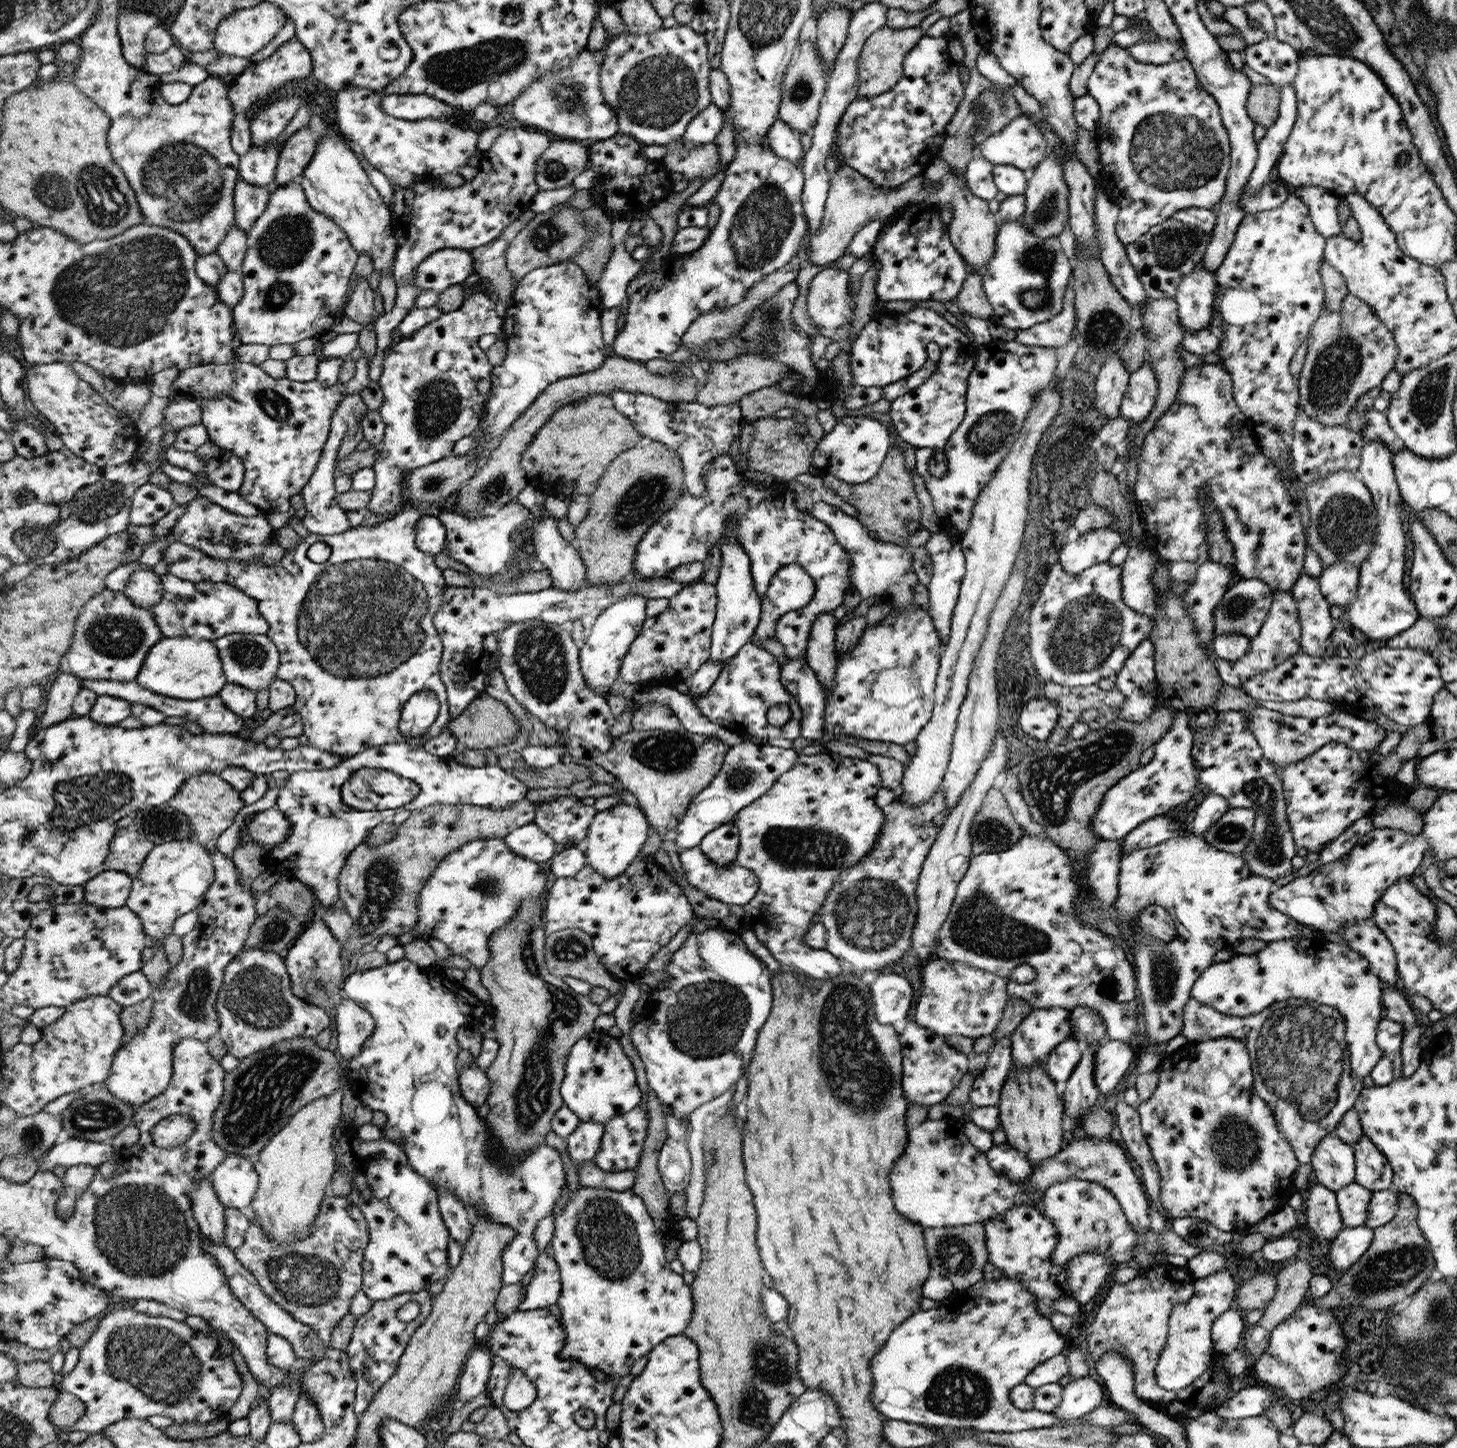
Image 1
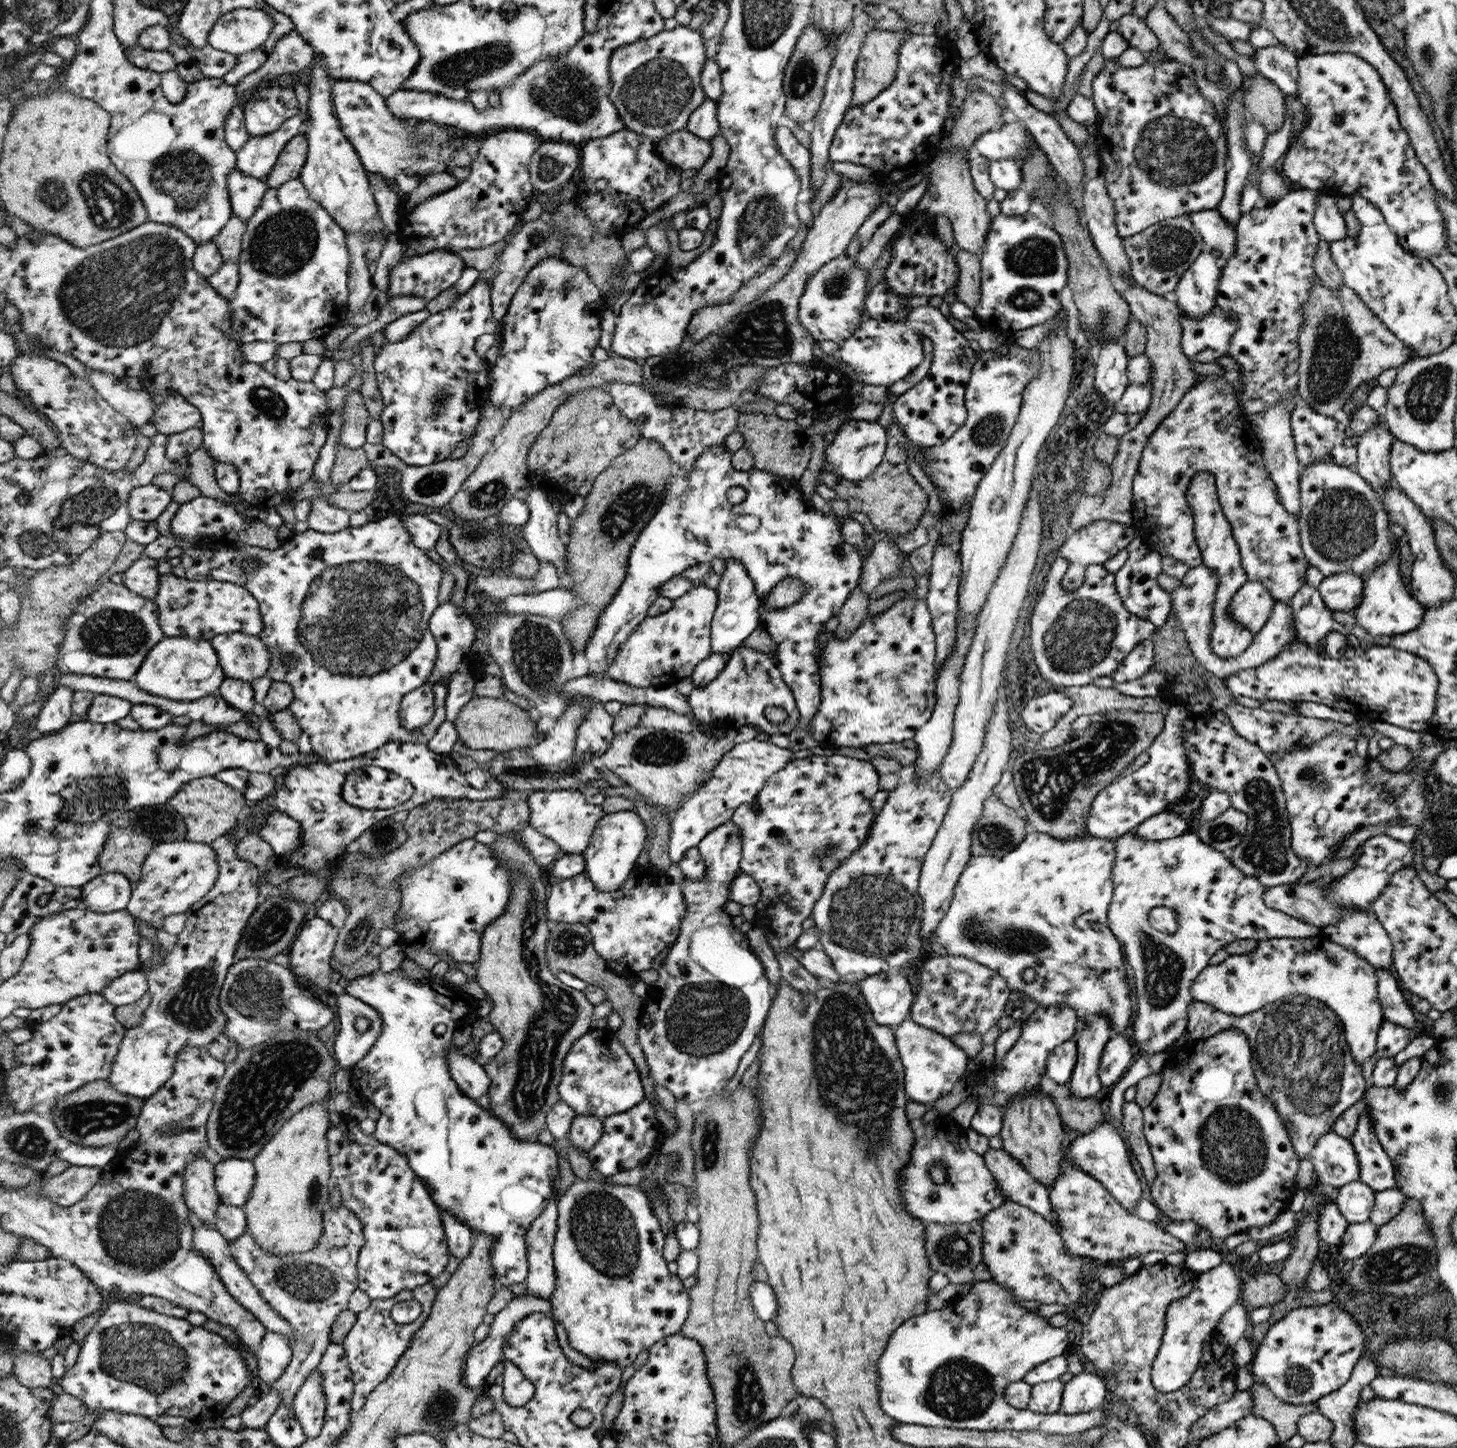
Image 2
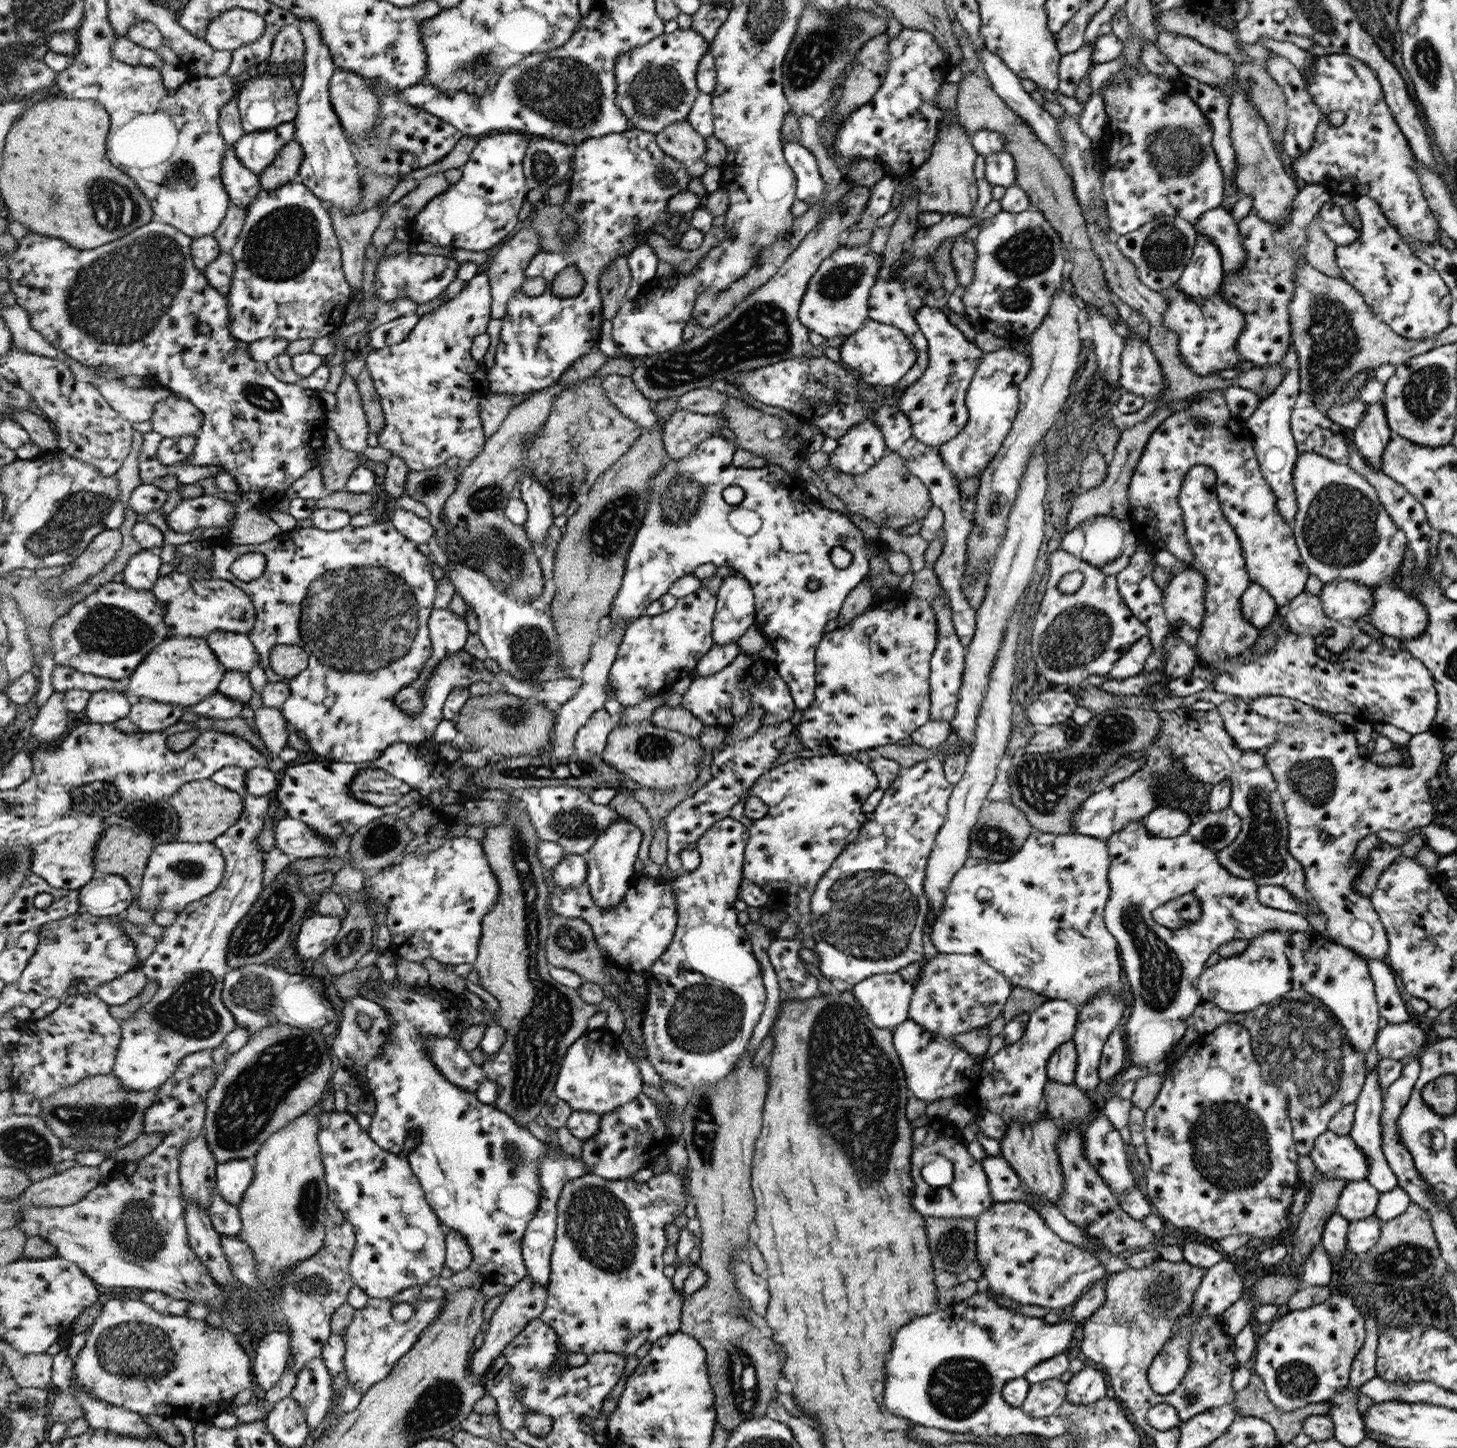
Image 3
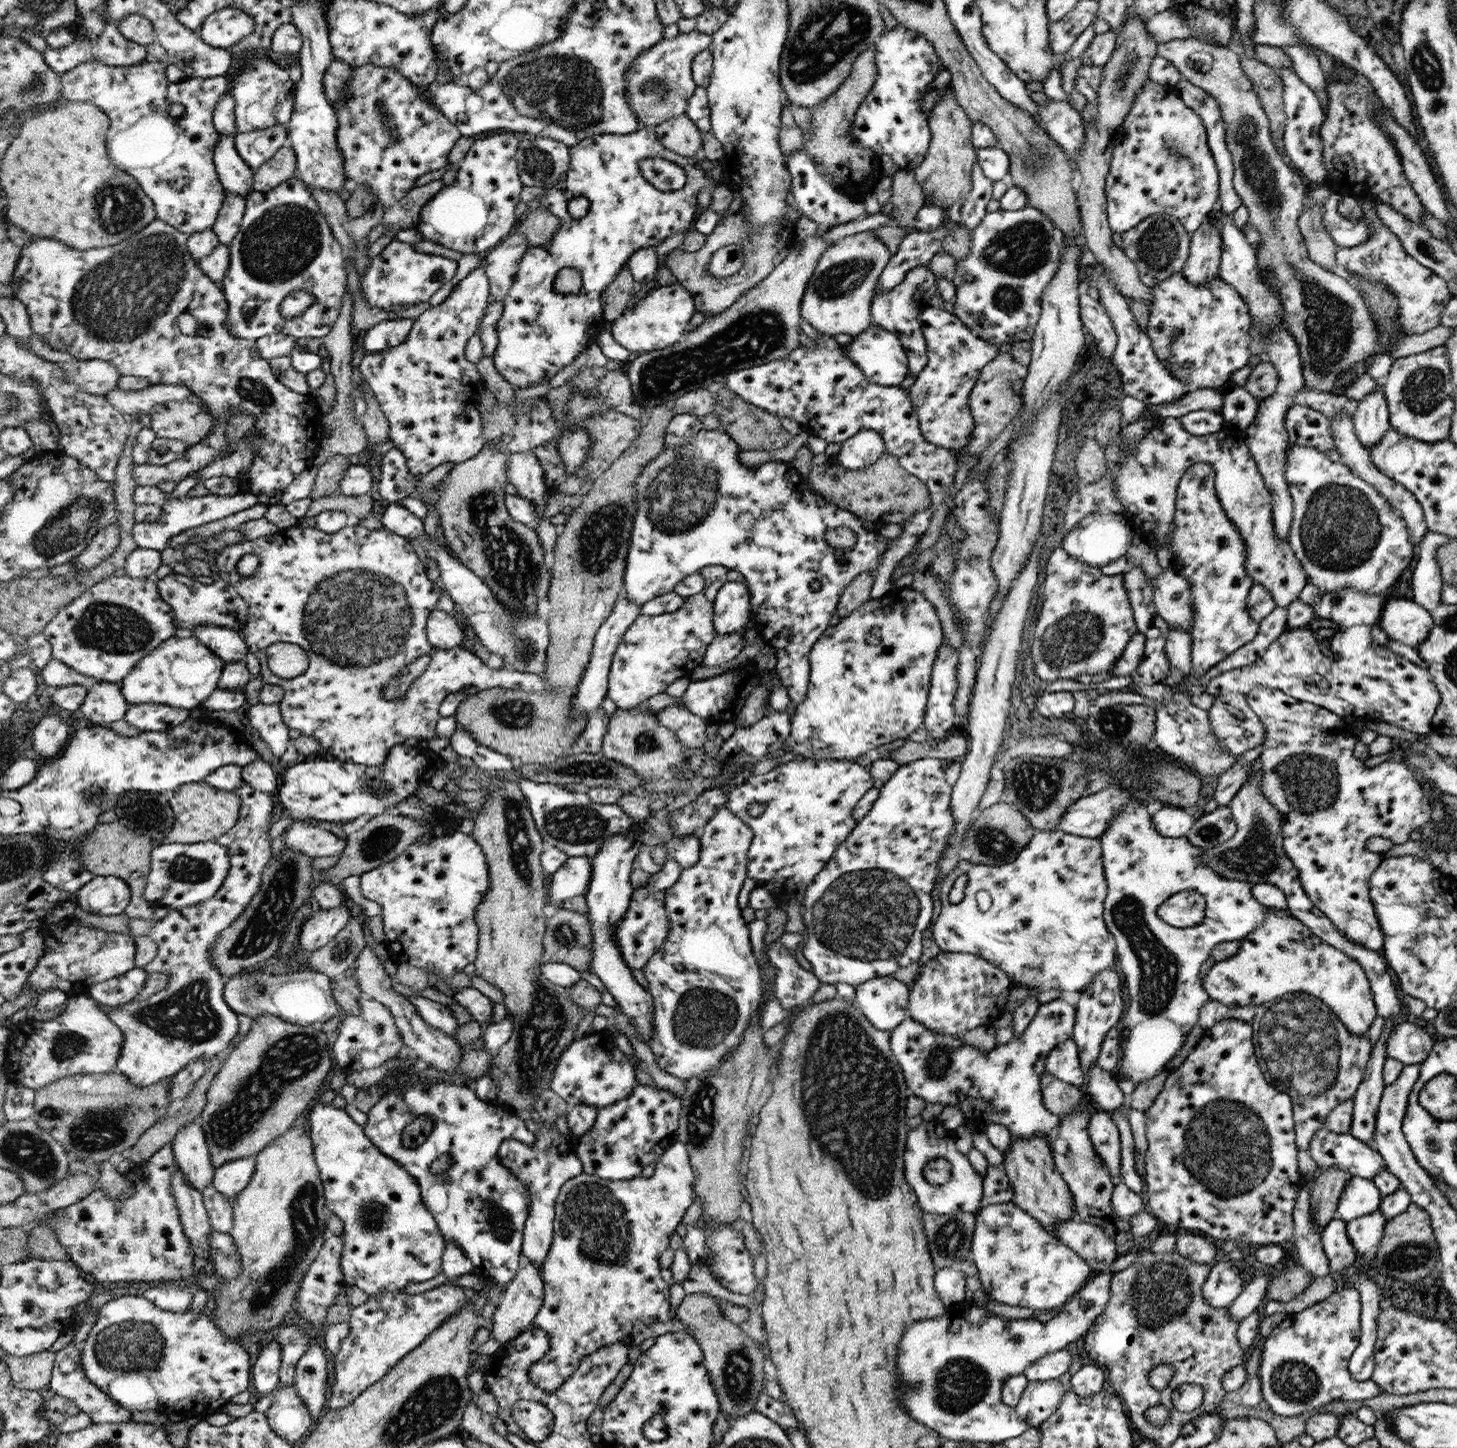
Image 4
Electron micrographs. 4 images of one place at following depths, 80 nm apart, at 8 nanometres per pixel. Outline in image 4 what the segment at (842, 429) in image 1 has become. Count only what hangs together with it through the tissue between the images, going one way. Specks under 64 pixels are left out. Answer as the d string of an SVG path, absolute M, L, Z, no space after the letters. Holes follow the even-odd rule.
M862 429L842 442L834 459L848 470L860 470L873 465L885 451L885 441L877 430Z

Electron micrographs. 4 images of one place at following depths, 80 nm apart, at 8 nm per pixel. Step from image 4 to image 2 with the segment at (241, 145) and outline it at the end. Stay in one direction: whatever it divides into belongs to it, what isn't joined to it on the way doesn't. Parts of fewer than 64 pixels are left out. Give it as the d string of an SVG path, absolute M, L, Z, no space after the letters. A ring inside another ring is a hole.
M296 115L275 133L262 137L249 137L244 147L236 152L238 168L245 174L265 181L285 147L300 135L300 127L304 120L304 115Z

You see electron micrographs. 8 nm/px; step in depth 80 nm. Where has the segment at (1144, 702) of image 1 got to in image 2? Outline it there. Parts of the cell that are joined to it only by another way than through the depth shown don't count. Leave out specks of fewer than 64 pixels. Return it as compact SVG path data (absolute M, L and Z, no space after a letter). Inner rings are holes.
M1152 639L1138 644L1121 663L1121 667L1112 674L1114 682L1124 684L1139 679L1154 667L1154 645Z

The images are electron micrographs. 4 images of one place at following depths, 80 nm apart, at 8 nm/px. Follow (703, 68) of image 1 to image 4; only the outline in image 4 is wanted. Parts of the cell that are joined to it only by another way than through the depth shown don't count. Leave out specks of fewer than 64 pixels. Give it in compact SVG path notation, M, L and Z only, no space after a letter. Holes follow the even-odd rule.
M696 29L687 33L679 32L674 38L663 37L653 48L646 49L638 56L634 65L629 66L626 91L632 110L641 118L642 126L654 129L670 118L688 113L690 97L697 88L692 69L694 58L708 49L712 42L712 35Z

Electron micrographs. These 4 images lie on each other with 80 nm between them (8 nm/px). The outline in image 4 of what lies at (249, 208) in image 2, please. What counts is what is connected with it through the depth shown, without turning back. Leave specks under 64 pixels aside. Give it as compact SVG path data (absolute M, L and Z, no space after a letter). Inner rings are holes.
M222 135L218 138L213 160L220 173L225 191L246 198L253 193L253 168L242 159L236 148L235 136Z

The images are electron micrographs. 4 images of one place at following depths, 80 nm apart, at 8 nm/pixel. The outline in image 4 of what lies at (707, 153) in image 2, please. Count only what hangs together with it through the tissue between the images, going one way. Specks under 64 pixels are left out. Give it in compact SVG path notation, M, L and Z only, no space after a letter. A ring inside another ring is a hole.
M687 113L670 118L654 130L666 148L682 156L697 157L702 149L703 134Z

